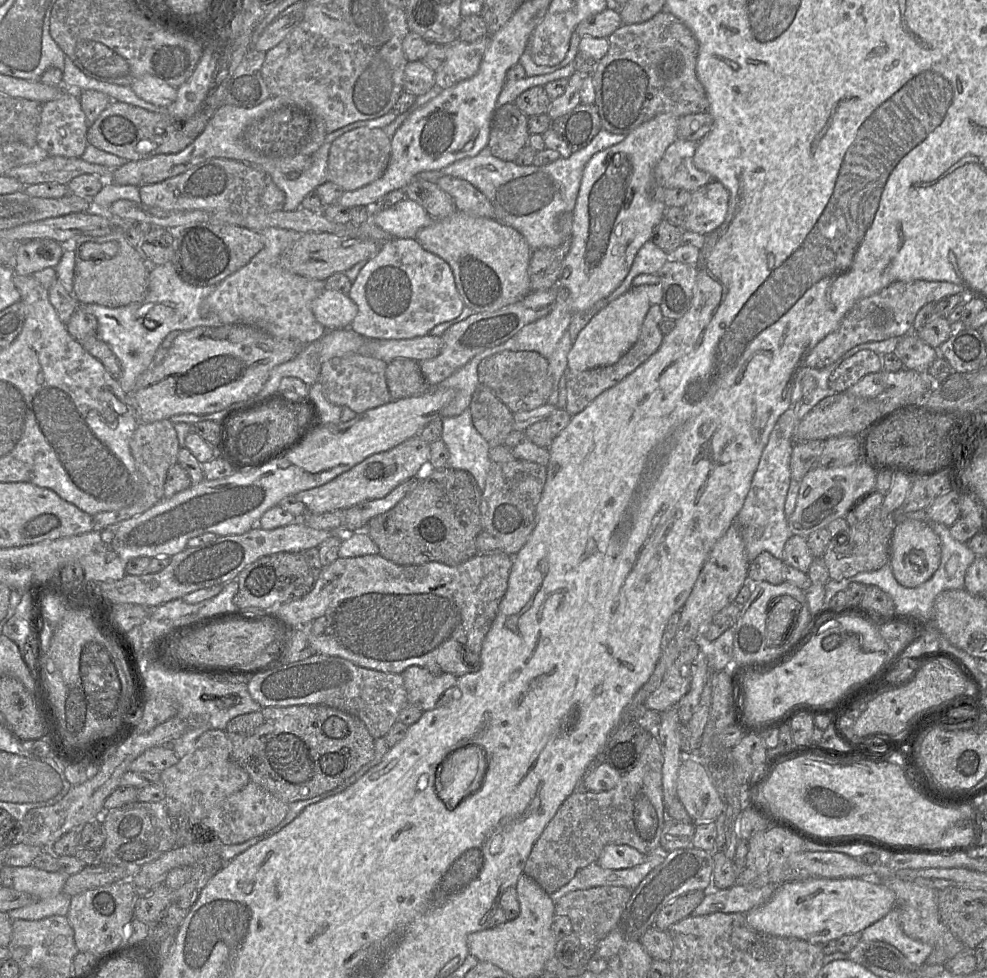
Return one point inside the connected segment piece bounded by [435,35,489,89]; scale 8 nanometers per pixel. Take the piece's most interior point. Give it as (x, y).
(463, 59)

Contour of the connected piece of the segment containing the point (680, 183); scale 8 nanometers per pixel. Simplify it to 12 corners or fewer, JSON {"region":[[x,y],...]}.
{"region":[[675,140],[654,168],[665,189],[690,193],[715,181],[696,168],[699,142]]}

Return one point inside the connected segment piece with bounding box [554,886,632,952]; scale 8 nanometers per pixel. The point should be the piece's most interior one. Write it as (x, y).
(594, 912)

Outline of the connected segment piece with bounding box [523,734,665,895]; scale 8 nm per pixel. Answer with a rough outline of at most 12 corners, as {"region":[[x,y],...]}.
{"region":[[653,734],[614,788],[578,787],[523,874],[550,895],[606,845],[644,855],[665,820]]}

